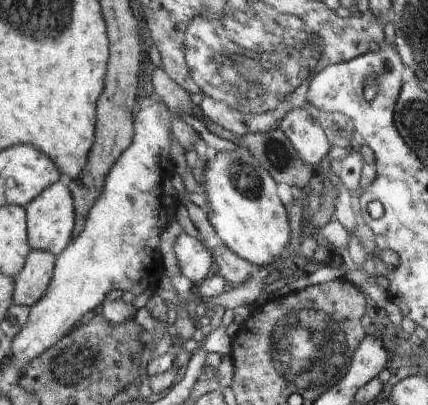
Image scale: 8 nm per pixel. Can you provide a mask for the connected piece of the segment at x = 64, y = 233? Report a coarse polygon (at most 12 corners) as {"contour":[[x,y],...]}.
{"contour":[[66,181],[25,206],[31,249],[57,257],[76,220]]}

